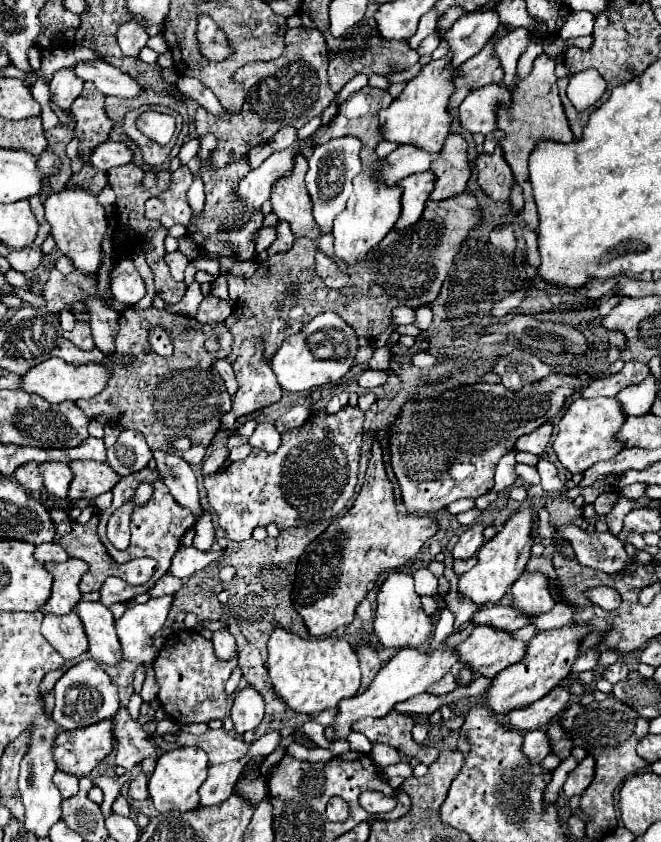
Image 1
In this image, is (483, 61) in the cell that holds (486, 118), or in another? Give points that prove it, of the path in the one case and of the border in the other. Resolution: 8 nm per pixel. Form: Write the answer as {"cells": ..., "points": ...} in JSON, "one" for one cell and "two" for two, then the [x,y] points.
{"cells":"two","points":[[457,114],[464,98],[470,92],[479,90],[487,85],[493,87]]}

